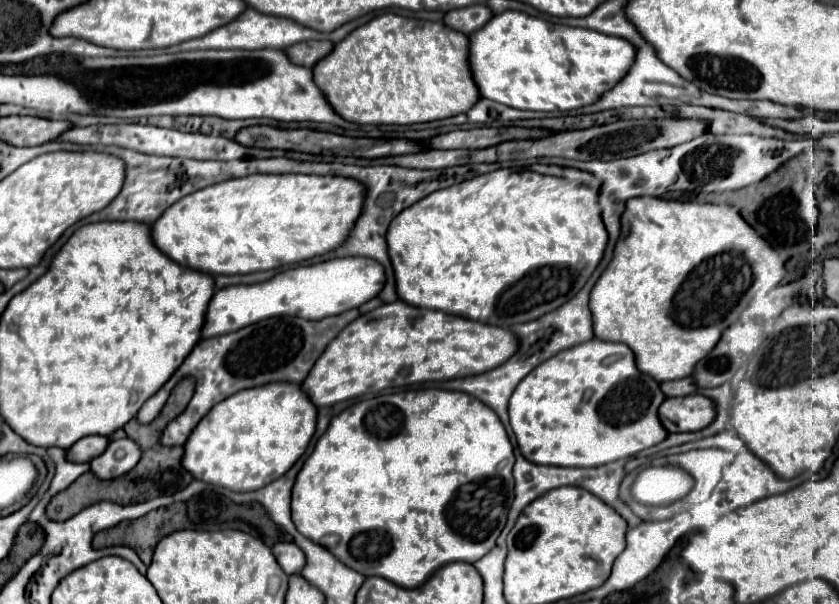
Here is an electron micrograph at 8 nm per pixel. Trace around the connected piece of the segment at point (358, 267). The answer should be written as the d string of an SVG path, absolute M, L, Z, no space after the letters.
M340 257L316 265L302 265L274 275L272 279L256 285L232 285L214 293L206 323L202 329L204 337L232 333L256 321L268 317L304 317L308 321L318 321L348 309L360 307L362 303L374 299L386 283L384 267L368 257Z

